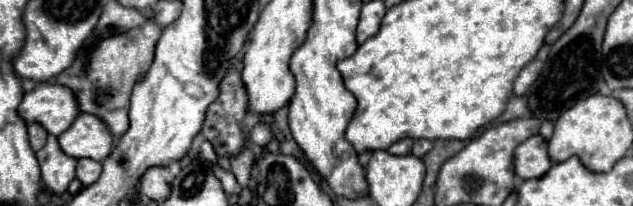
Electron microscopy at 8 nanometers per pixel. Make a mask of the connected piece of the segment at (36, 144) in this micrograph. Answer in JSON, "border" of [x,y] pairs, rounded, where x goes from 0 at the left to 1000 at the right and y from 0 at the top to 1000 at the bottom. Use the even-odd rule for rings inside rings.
{"border":[[[46,597],[43,607],[43,636],[46,636],[49,723],[52,733],[62,733],[71,704],[71,684],[74,684],[74,636],[68,636],[68,617],[62,617],[58,597]]]}

